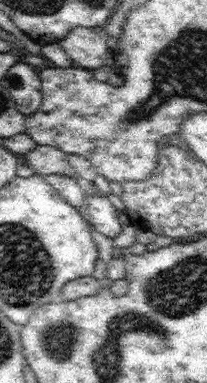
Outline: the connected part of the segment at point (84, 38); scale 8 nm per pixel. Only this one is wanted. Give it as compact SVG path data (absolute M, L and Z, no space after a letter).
M72 28L59 44L73 60L75 66L93 70L101 67L111 51L98 28Z

